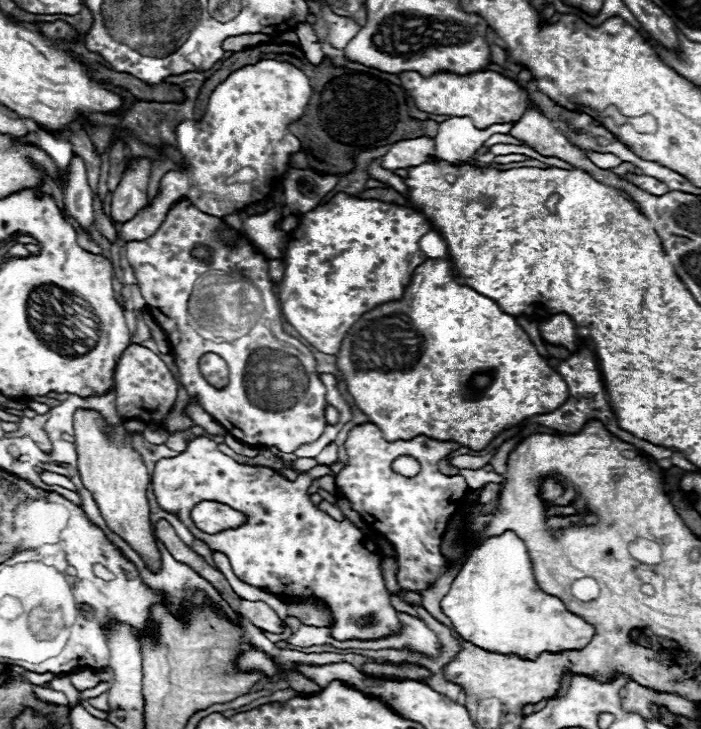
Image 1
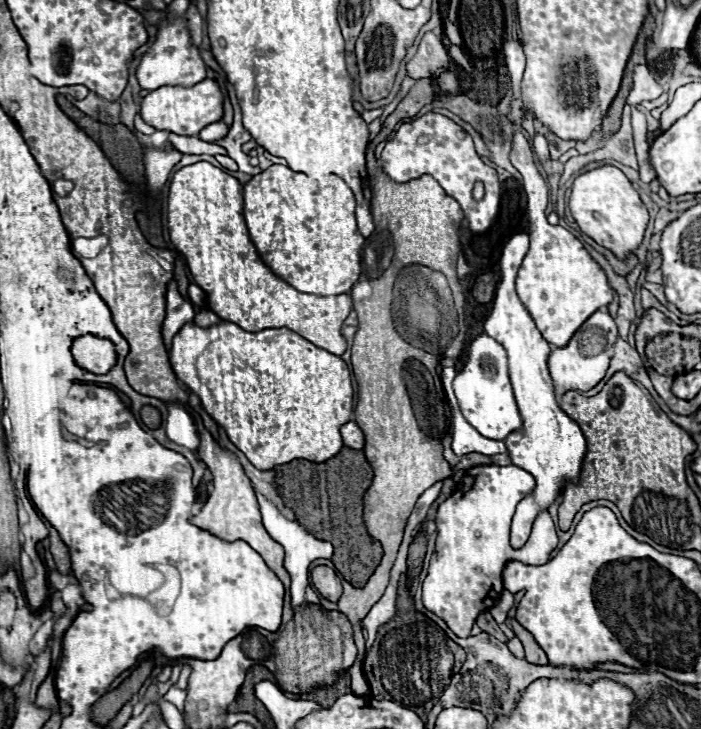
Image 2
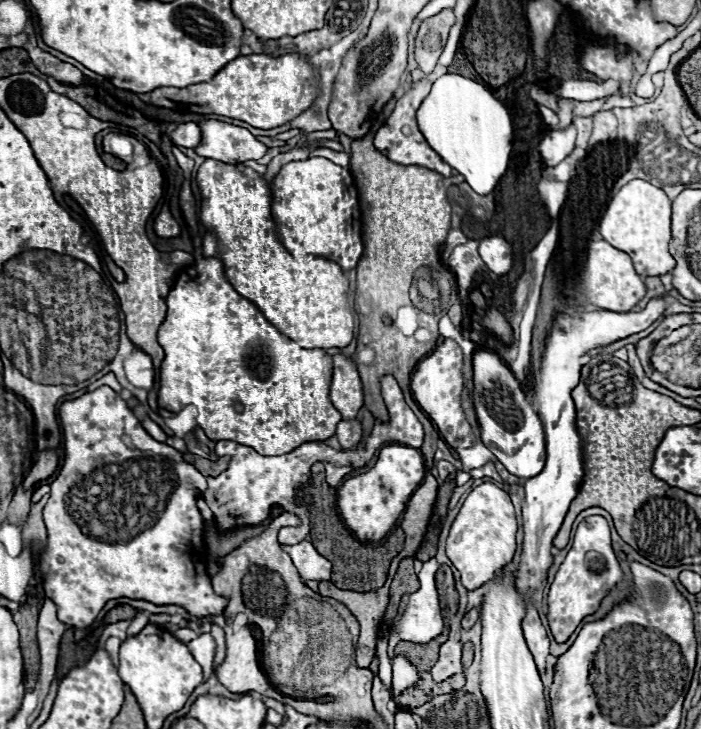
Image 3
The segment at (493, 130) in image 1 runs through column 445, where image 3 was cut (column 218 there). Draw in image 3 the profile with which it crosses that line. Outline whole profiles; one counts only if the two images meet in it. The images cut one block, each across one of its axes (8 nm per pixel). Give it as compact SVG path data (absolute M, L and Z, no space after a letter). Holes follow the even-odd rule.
M206 120L200 124L200 128L202 146L196 148L196 154L204 158L238 164L246 160L260 160L268 150L268 146L256 140L254 134L234 124Z

